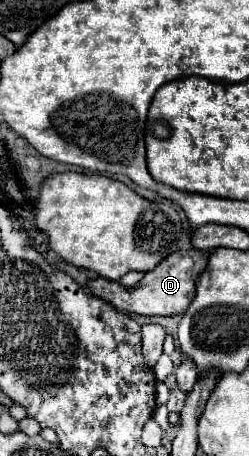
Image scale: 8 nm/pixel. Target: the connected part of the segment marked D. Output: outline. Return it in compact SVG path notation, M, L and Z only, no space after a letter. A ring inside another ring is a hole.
M197 248L177 250L169 254L155 270L147 272L147 284L125 288L119 282L97 278L89 282L89 290L91 294L103 298L105 302L109 302L111 306L115 306L119 312L125 312L125 314L143 314L143 316L183 314L195 296L195 284L207 266L207 256L209 252L203 252ZM191 274L193 274L193 280L191 280Z

